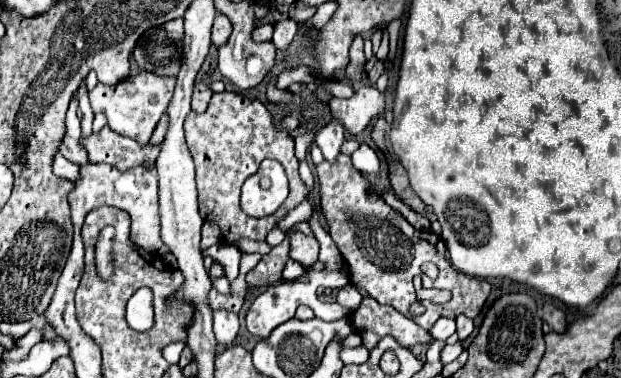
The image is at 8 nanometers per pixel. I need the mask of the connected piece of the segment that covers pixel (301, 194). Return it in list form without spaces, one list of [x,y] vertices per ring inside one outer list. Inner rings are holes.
[[[235,92],[213,94],[203,114],[191,112],[185,118],[185,140],[195,158],[201,218],[217,224],[227,244],[239,246],[243,238],[265,242],[277,222],[307,198],[307,188],[299,178],[299,162],[293,154],[293,136],[277,128],[273,114],[257,98],[243,98]],[[265,158],[275,158],[283,164],[289,176],[289,196],[275,214],[257,220],[241,210],[239,196],[243,182],[255,174],[255,168],[259,168]]]

